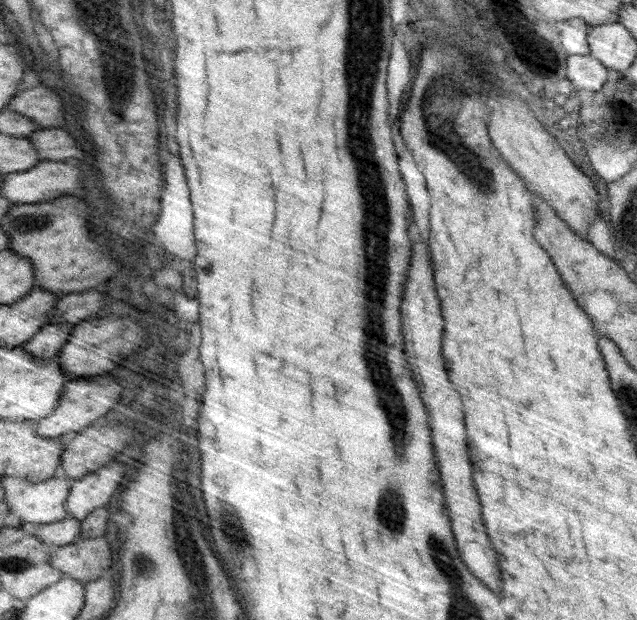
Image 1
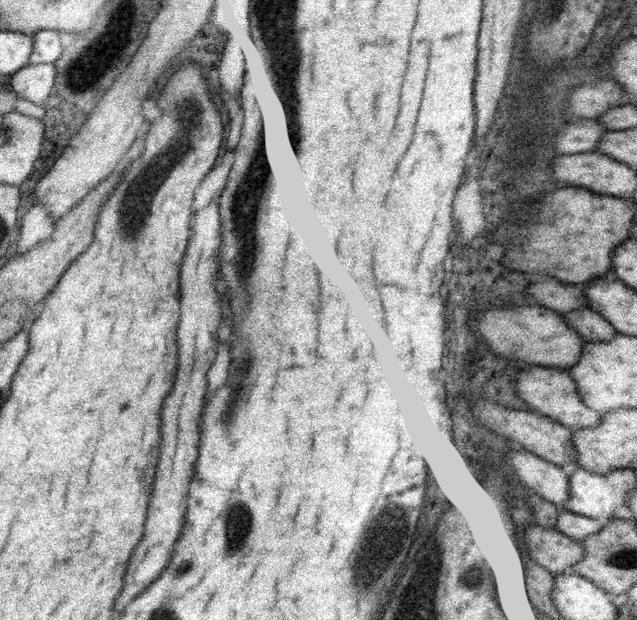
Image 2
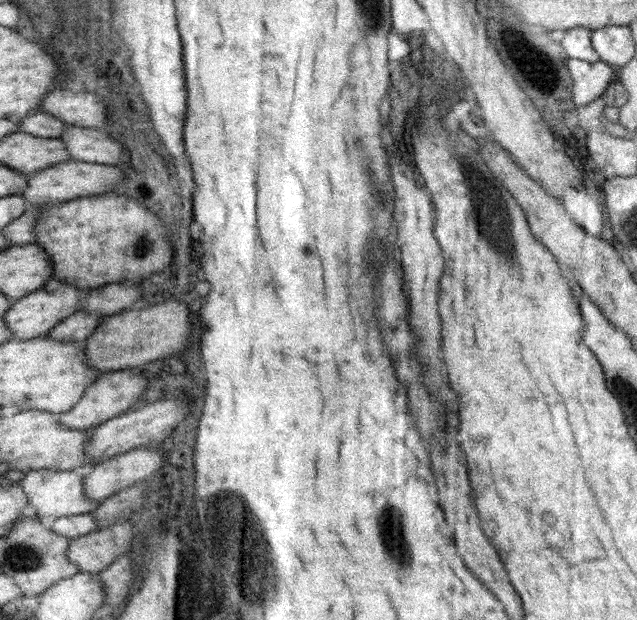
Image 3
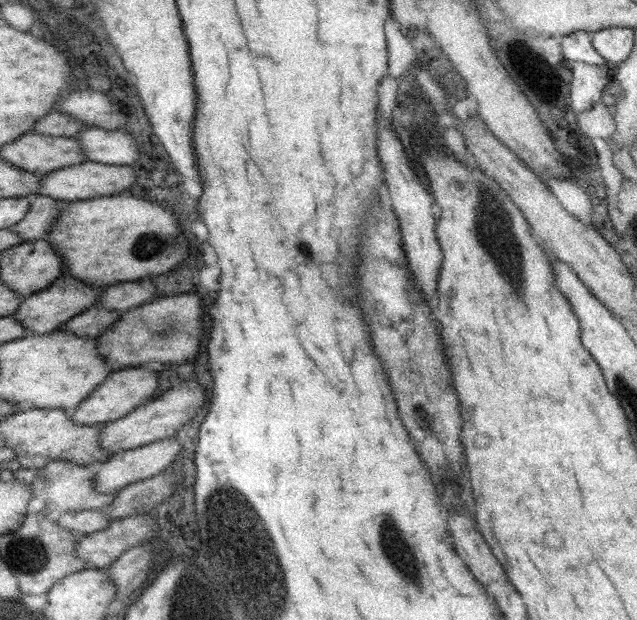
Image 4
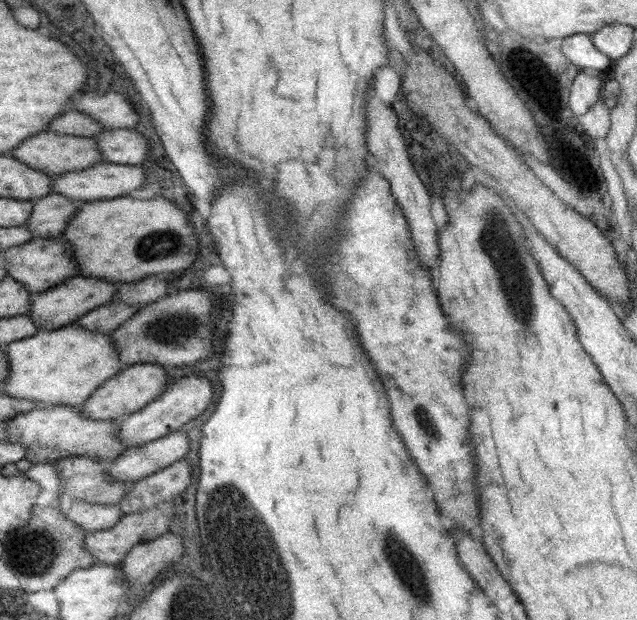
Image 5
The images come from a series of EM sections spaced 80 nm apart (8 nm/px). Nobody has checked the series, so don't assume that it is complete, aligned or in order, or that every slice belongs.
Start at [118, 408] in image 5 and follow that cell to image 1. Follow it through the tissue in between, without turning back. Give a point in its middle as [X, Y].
[83, 400]

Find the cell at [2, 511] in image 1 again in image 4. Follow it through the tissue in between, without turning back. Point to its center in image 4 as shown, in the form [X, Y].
[1, 505]

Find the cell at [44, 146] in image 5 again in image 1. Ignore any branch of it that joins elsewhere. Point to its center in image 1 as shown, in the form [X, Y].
[7, 155]

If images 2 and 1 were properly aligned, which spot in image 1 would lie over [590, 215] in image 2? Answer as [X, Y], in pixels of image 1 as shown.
[64, 224]

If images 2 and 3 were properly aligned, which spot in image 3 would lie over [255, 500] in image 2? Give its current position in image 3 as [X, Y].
[372, 496]

